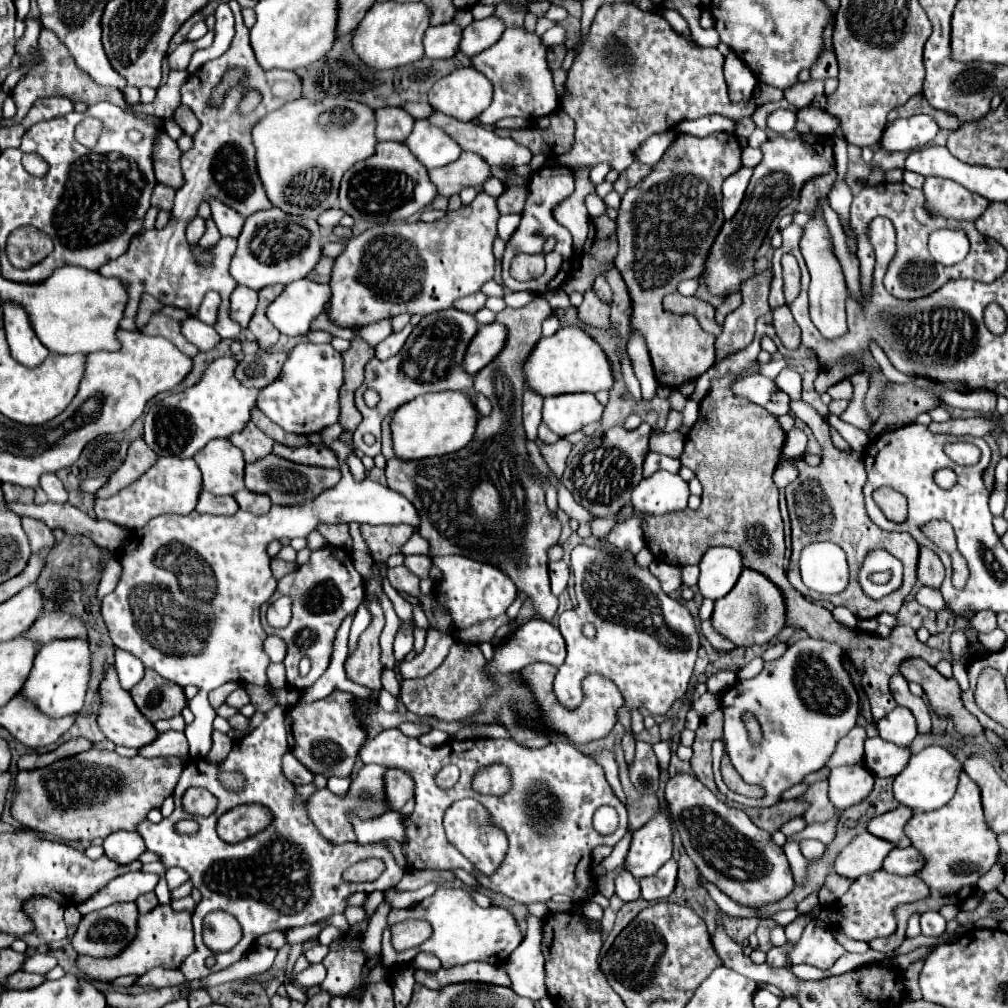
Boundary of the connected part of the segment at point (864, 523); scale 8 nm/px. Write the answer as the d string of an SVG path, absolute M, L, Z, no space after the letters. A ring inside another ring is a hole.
M791 401L791 413L801 419L815 435L815 439L819 439L821 451L823 451L823 461L817 467L807 465L805 461L797 461L799 467L799 477L797 481L793 481L791 485L785 487L785 495L787 495L787 507L789 507L789 517L791 517L791 529L793 529L793 555L789 561L789 569L787 569L787 579L789 583L803 595L807 595L807 589L799 579L799 553L803 549L805 543L815 543L815 541L831 541L837 543L845 553L847 553L847 561L849 561L849 571L851 571L851 583L847 587L847 591L843 591L841 595L833 595L827 597L827 601L831 601L833 605L845 605L851 609L851 613L855 613L855 617L859 619L871 619L871 617L879 617L881 613L891 613L897 615L905 597L909 595L909 591L915 585L915 569L917 569L917 557L919 557L919 545L915 543L915 539L909 533L887 533L883 529L879 529L867 515L865 505L863 505L863 485L867 481L867 471L865 471L865 461L863 455L849 449L849 451L839 451L829 437L829 425L827 421L807 403L799 401ZM875 549L887 549L887 553L895 555L901 563L903 563L903 583L897 591L893 591L891 595L875 601L871 597L867 597L857 581L857 573L861 569L861 563L865 559L865 555L869 551Z

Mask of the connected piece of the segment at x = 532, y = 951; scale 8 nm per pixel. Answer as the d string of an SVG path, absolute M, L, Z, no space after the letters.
M535 915L527 919L529 931L523 943L511 953L505 961L505 971L511 977L511 989L527 997L531 1001L539 1001L547 997L545 987L545 969L543 969L543 953L541 953L541 937L543 937L543 921Z

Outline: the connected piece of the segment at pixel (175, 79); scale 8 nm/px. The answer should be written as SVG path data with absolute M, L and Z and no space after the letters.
M173 69L169 73L169 79L165 85L161 85L157 89L157 95L151 103L143 105L143 113L151 113L155 117L161 119L169 119L175 111L175 107L181 103L181 95L179 95L179 87L187 81L189 71L187 69Z

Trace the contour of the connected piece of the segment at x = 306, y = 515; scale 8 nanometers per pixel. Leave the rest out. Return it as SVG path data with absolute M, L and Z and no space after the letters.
M338 459L339 465L341 465L341 471L343 471L343 477L341 481L333 487L333 489L327 489L323 491L319 497L311 499L311 501L305 501L303 505L273 505L269 509L269 513L265 515L253 515L249 511L237 511L235 515L201 515L197 511L189 513L189 515L159 515L159 517L153 517L143 529L137 529L129 541L129 545L123 549L121 553L121 565L123 565L123 575L121 575L121 581L117 585L117 589L103 597L103 605L101 605L101 613L103 613L103 619L105 619L105 625L111 633L111 639L113 639L113 645L117 649L123 649L123 651L129 651L131 655L135 655L137 659L141 659L141 663L145 665L145 669L153 669L155 673L159 673L163 679L167 681L173 681L177 685L197 685L199 687L199 693L191 700L188 701L188 705L195 718L191 725L185 727L185 737L189 739L189 753L193 759L203 759L209 751L211 751L212 733L213 733L213 720L216 716L214 709L211 707L208 701L208 693L215 687L221 687L223 683L227 681L249 681L253 685L259 685L259 687L265 687L267 689L267 665L271 663L265 649L263 649L263 641L267 639L267 633L263 631L261 627L261 621L259 621L259 611L261 611L261 605L265 601L271 599L271 595L275 593L275 587L277 587L277 579L273 577L271 569L269 569L269 561L271 557L267 555L267 545L275 539L283 539L283 537L307 537L311 531L315 531L319 525L325 525L325 523L331 523L331 525L337 525L337 523L373 523L373 525L379 525L383 521L399 521L399 523L407 523L407 525L413 525L413 527L419 527L419 515L415 511L415 507L403 497L399 495L397 491L377 483L377 481L371 481L371 479L363 479L363 481L357 481L347 463Z

